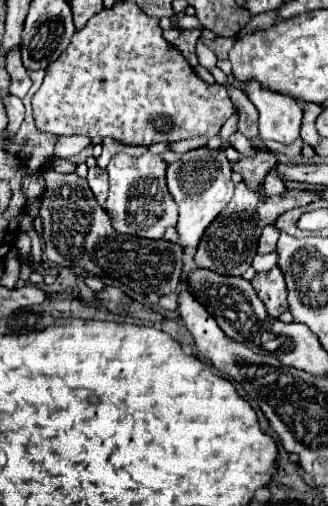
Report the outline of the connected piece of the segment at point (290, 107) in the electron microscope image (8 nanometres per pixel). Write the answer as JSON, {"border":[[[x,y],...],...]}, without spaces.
{"border":[[[258,81],[250,83],[236,83],[238,89],[246,91],[248,99],[260,113],[260,137],[274,139],[284,145],[294,143],[300,137],[300,123],[302,123],[302,109],[300,105],[274,91],[266,91],[258,85]]]}

